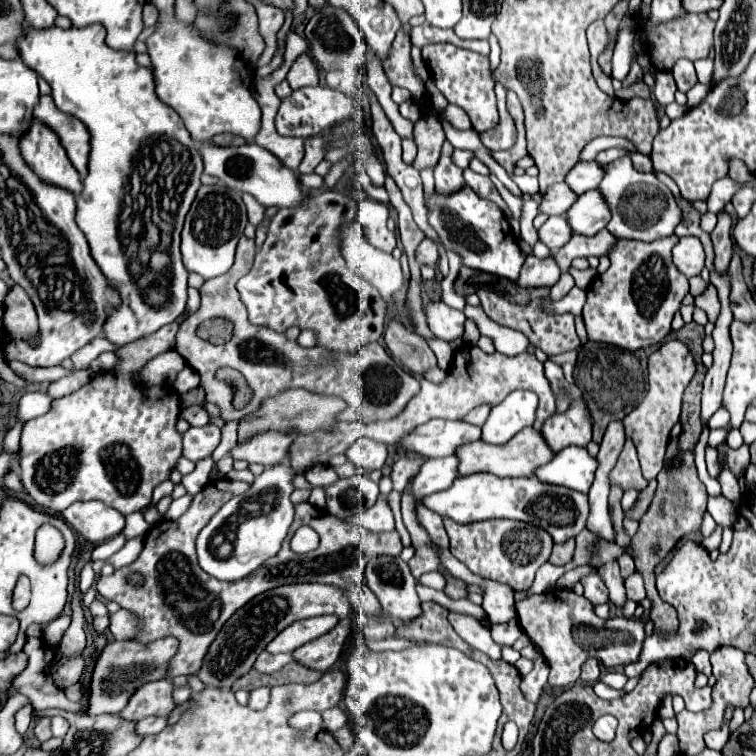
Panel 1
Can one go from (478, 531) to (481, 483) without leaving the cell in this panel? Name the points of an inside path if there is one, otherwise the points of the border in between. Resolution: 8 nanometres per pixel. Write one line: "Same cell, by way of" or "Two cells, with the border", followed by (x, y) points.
Two cells, with the border (443, 517), (451, 518), (451, 521), (457, 522), (461, 525), (468, 525), (472, 522), (479, 522), (491, 519), (512, 519), (534, 525)

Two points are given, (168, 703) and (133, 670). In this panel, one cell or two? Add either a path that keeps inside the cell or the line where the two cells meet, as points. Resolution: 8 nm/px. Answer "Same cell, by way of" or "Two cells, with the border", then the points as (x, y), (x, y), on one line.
Two cells, with the border (119, 714), (128, 705), (130, 698), (136, 693), (138, 688), (141, 688), (148, 682), (167, 679)

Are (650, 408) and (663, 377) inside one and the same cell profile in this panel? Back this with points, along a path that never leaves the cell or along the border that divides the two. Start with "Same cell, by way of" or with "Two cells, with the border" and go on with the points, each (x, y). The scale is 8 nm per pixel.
Same cell, by way of (666, 396)

